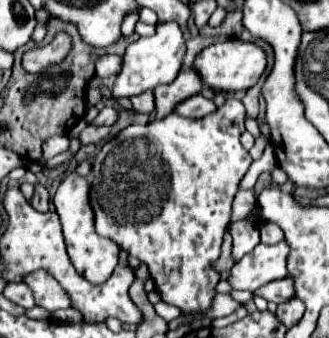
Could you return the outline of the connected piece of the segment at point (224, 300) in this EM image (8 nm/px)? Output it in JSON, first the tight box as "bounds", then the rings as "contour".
{"bounds":[198,294,240,318],"contour":[[[216,294],[216,300],[214,300],[212,310],[208,314],[200,314],[198,318],[202,318],[202,316],[206,316],[206,318],[222,318],[222,316],[232,314],[238,306],[240,306],[240,302],[232,300],[230,294]]]}

